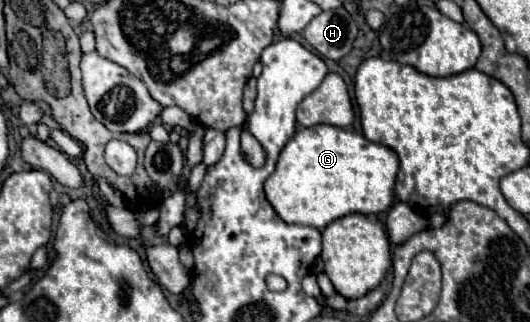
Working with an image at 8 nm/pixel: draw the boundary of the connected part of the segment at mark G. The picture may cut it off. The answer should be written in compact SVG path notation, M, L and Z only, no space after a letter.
M315 125L299 129L287 141L287 145L279 155L277 169L265 181L265 193L269 203L285 223L311 225L323 231L331 221L351 213L379 215L387 211L389 205L393 203L393 187L397 171L399 171L399 157L391 147L373 143L355 131L347 131L333 125Z

